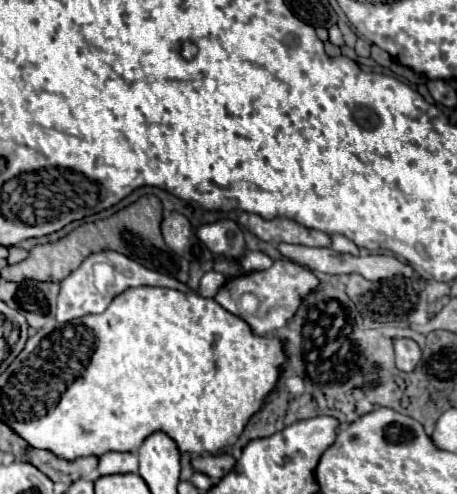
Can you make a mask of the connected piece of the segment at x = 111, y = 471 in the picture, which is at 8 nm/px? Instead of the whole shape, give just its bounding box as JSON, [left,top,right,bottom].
[99,451,139,475]

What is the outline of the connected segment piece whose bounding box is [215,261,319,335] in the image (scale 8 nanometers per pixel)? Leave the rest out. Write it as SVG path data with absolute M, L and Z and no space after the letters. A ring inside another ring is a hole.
M275 261L267 271L255 271L249 275L229 279L215 295L215 301L229 313L233 313L233 315L241 317L245 323L249 323L249 327L255 335L265 335L265 333L273 333L275 329L281 329L295 315L297 307L301 305L301 299L309 291L313 291L317 285L319 285L319 279L311 271L299 267L291 261ZM245 293L253 293L259 299L259 307L255 313L247 313L245 309L241 309L239 299Z

